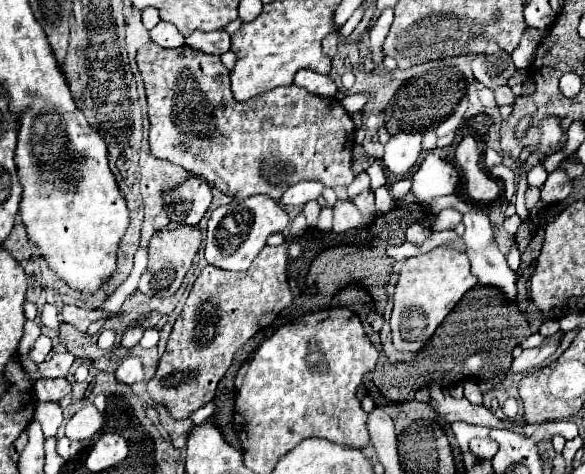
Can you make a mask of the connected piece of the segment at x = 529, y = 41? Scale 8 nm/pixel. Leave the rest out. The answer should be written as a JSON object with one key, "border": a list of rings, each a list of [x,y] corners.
{"border":[[[527,28],[525,32],[523,32],[523,38],[521,38],[521,44],[515,48],[515,52],[511,54],[511,58],[513,58],[513,64],[517,66],[517,68],[527,68],[531,62],[533,62],[533,56],[535,56],[535,50],[537,50],[537,42],[533,40],[533,36],[531,36],[531,30]]]}

